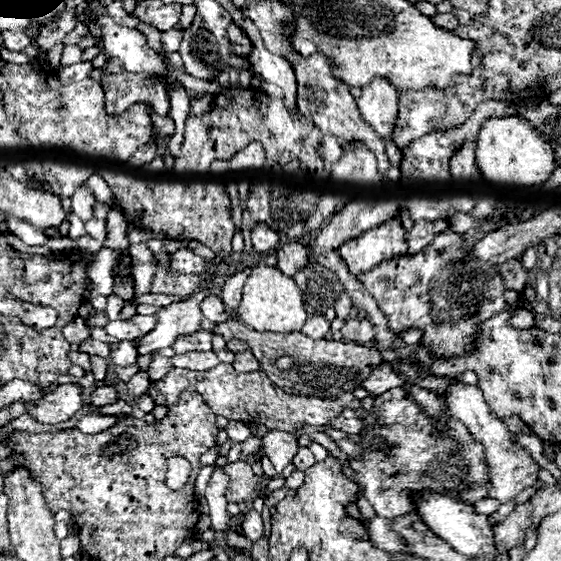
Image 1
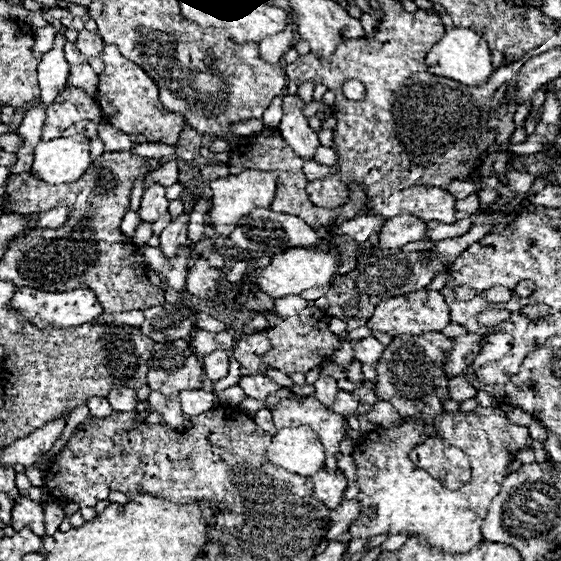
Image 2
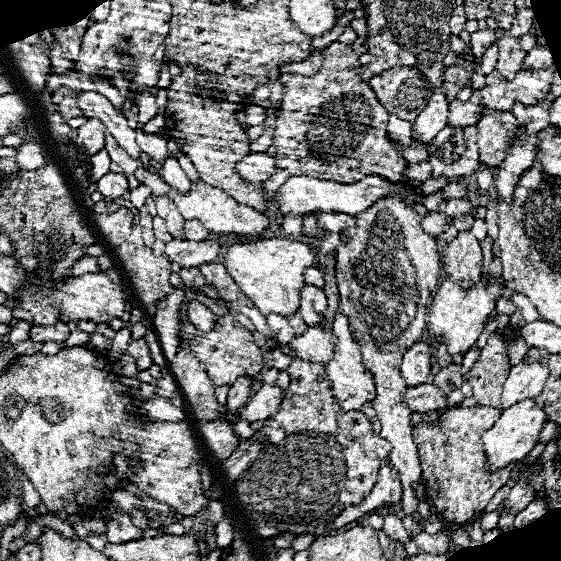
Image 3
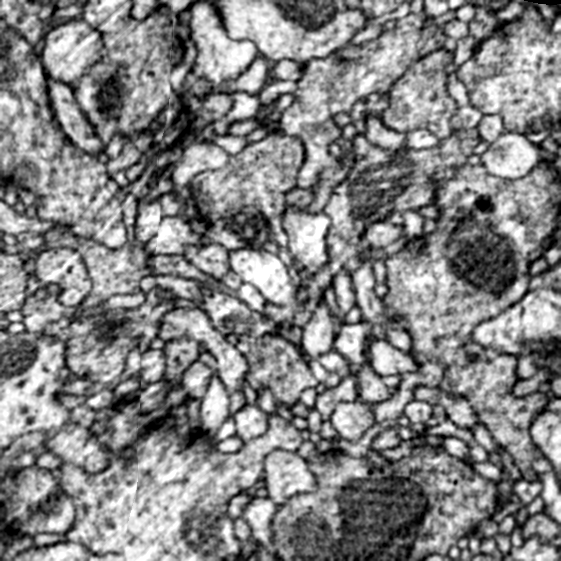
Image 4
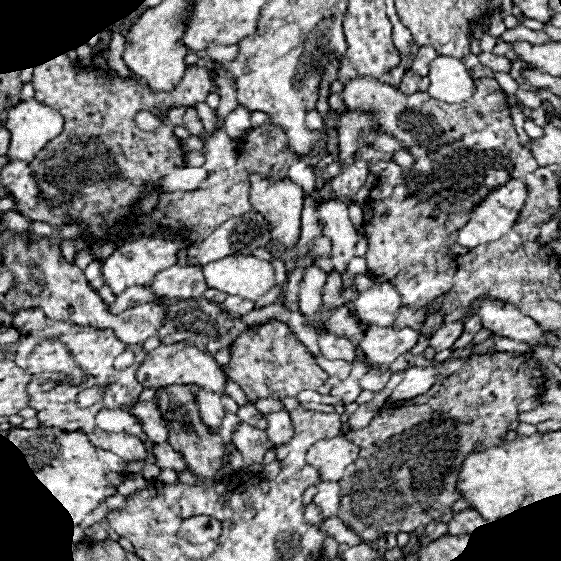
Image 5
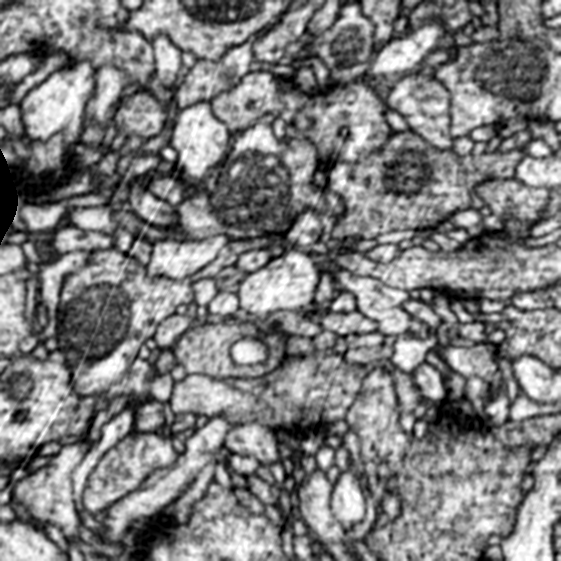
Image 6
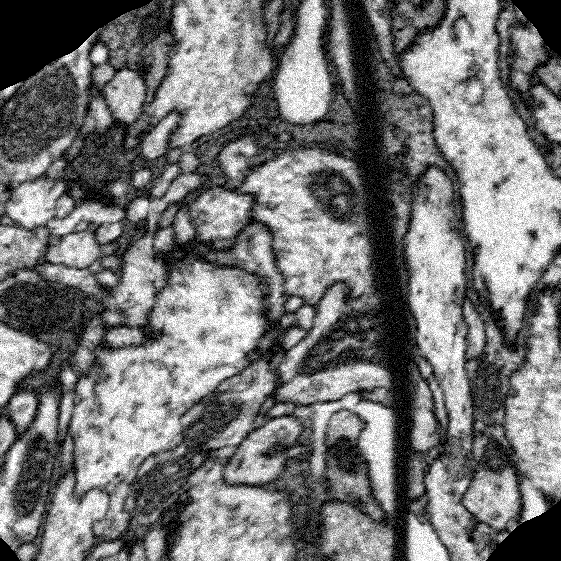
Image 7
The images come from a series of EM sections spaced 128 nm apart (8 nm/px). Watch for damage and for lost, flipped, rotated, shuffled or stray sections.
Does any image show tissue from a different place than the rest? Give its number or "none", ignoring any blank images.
7

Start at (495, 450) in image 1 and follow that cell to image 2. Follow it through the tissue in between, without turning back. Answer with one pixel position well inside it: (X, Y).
(535, 510)

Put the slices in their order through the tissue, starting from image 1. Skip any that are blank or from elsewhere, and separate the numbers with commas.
1, 6, 3, 4, 5, 2

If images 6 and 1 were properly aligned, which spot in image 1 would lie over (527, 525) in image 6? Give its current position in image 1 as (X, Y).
(32, 496)

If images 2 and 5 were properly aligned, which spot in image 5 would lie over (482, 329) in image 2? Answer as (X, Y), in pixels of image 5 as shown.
(113, 403)

